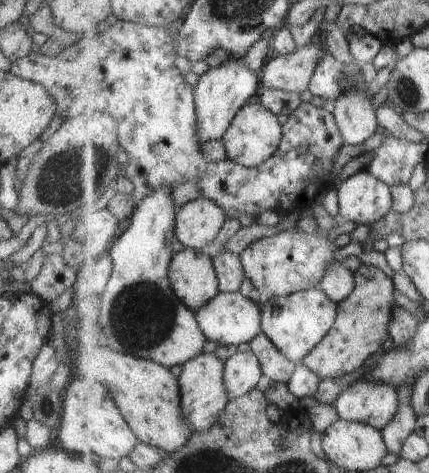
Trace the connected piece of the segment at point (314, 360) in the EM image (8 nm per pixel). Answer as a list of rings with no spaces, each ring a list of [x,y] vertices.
[[[362,264],[354,272],[356,290],[347,300],[338,304],[336,326],[326,340],[309,354],[301,363],[320,374],[323,379],[338,379],[344,374],[355,372],[357,368],[365,366],[368,361],[381,351],[383,344],[391,336],[391,326],[397,305],[397,288],[395,280],[387,272],[375,266]]]

